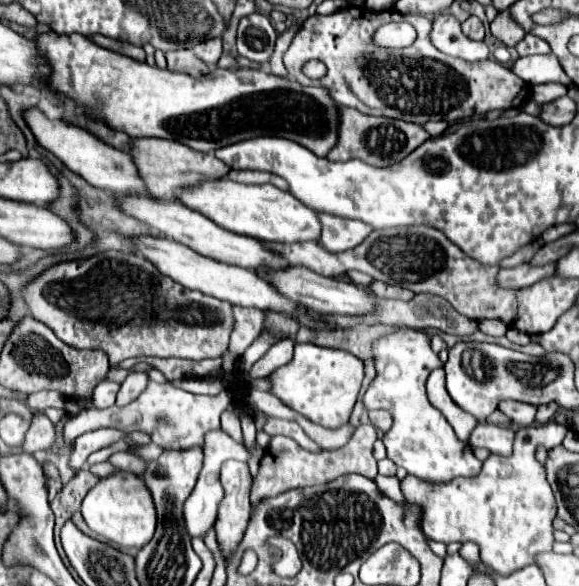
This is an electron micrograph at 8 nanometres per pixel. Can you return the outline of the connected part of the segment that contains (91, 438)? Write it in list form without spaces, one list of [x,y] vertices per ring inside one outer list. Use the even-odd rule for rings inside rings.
[[[97,429],[97,431],[89,431],[89,433],[83,433],[77,441],[75,441],[75,447],[69,455],[69,467],[73,471],[79,471],[87,457],[103,447],[109,447],[113,445],[115,441],[123,439],[125,433],[117,433],[117,429]]]

